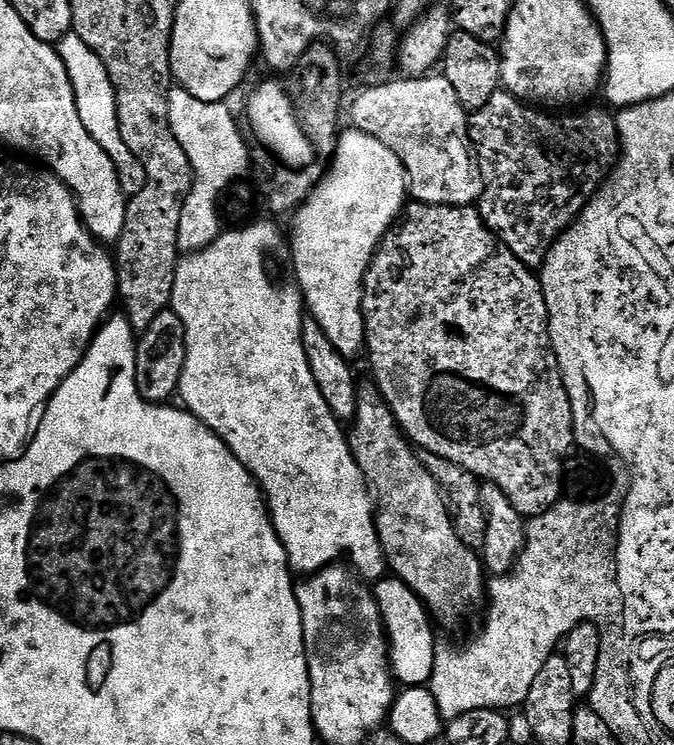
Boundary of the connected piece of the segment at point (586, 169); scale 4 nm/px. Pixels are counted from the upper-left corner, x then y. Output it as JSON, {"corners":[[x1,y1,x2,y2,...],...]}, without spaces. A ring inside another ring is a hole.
{"corners":[[501,90,494,94,494,98,490,98,490,102,486,102,486,106,482,106,482,110,471,113,468,117,468,127,470,129,470,144,474,149,475,155,480,162,480,172,484,175,484,192,480,195,478,201,478,211,480,217,483,218,484,224,494,235,502,241,502,243,512,251,514,258,522,261,526,267,533,270,540,270,547,258,549,250,554,246,560,235,571,228,580,218,580,211,591,202,593,196,600,190,601,184,604,183,609,172,616,166,617,159,620,155,620,136,618,126,616,125,616,117,612,112,608,113,607,107,604,108,588,108,585,112,576,112,580,110,572,110,569,116,551,116,551,111,541,110,539,107,533,106,507,90]]}

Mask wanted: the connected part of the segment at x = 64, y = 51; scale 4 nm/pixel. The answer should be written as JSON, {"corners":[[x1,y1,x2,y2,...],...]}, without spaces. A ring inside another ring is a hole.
{"corners":[[74,34,60,39,58,51,66,66,66,74,70,74,70,82,74,86,74,98,78,106,78,118,82,118,82,126,86,126,90,138,94,138,94,142,98,142,98,146,102,146,102,150,106,150,106,154,114,162,120,176,120,185,132,194,142,191,148,180,148,173,122,138,114,86,110,82,110,74,106,74,106,66,102,66,102,58,98,58,98,54,94,54,94,50,90,50,90,46,86,46,86,42,82,42,82,38]]}

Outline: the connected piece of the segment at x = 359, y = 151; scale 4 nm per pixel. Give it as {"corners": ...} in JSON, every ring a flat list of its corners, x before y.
{"corners":[[354,127,341,131,340,141,336,143,336,155,331,157,330,164,332,169,321,178,317,188,315,185,309,191,291,217,292,268,296,271,295,283,299,287,307,315,317,320,326,337,334,342,334,350,338,350,338,354,355,358,366,348,366,326,362,310,366,270,376,257,384,235,405,211,410,196,410,181,403,162,396,157,394,150,390,150,390,146]]}

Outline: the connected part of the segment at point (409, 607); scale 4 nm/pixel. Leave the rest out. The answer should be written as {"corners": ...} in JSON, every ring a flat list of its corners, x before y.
{"corners":[[395,578,375,581,374,595,384,619,384,630,388,634,393,677,404,686,427,685,432,678,438,643,436,644,436,636,432,633,433,617,425,608,424,601,418,599,410,586]]}

